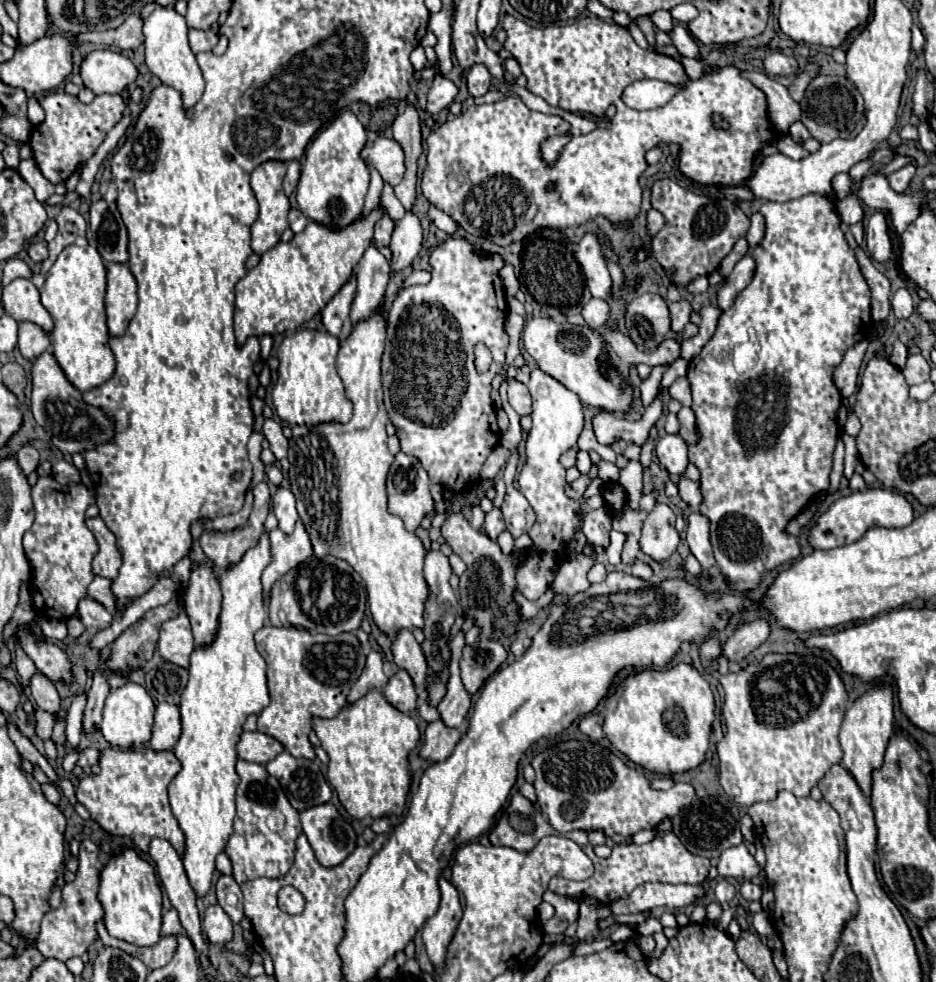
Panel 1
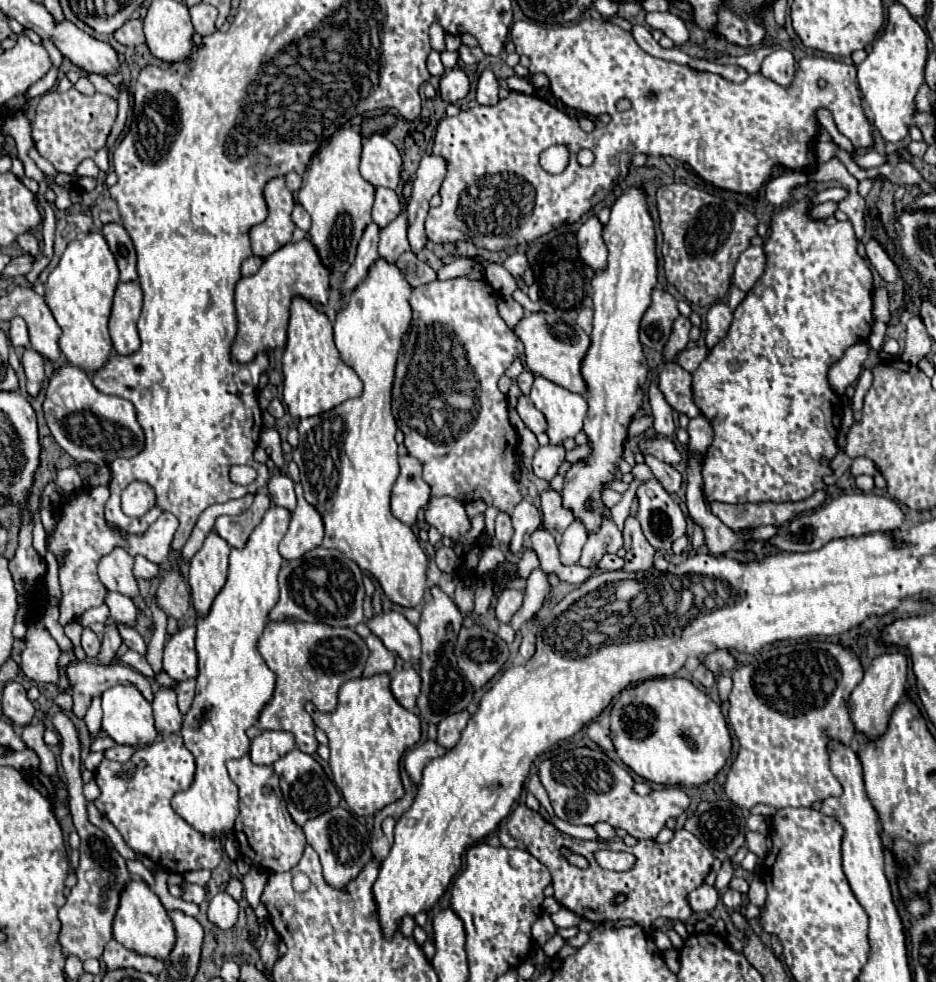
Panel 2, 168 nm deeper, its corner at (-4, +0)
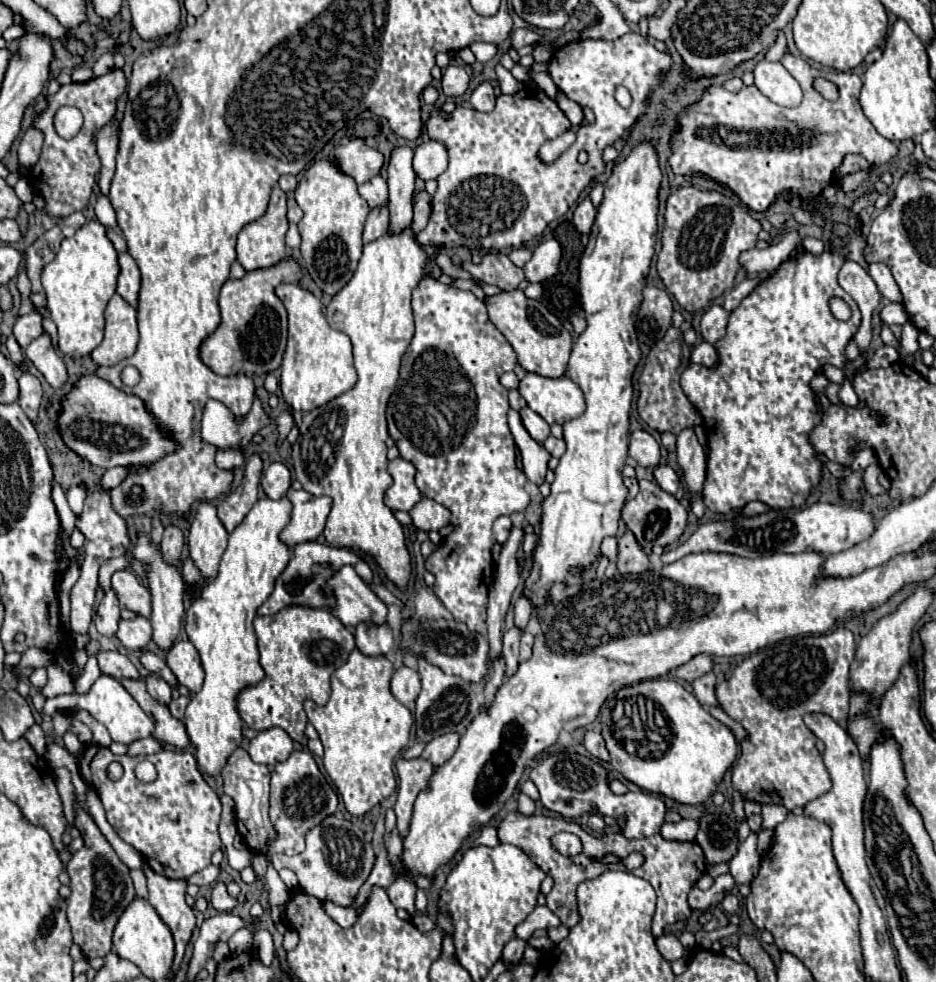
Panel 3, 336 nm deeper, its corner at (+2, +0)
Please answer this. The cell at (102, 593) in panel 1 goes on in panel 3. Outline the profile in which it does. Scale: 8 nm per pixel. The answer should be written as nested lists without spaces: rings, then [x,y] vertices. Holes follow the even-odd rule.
[[[146,617],[120,619],[116,635],[124,647],[134,649],[134,651],[142,651],[148,645],[148,641],[152,639],[152,627]]]

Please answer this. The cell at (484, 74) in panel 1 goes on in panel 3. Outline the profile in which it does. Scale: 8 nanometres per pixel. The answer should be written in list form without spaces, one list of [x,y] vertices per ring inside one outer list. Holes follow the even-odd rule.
[[[488,81],[480,83],[474,89],[472,97],[470,97],[472,107],[478,109],[478,111],[492,111],[494,109],[494,101],[496,101],[496,95],[494,95],[494,89],[492,89],[492,85]]]

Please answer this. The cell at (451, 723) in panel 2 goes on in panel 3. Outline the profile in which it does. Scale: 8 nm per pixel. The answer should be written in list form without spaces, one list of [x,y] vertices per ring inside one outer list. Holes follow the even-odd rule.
[[[446,733],[442,737],[434,737],[434,741],[426,743],[426,749],[422,753],[424,759],[430,759],[434,765],[442,765],[446,759],[454,755],[458,747],[458,735],[456,733]]]

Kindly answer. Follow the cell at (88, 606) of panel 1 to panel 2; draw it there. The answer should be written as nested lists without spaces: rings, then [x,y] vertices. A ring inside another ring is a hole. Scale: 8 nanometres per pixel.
[[[120,625],[120,635],[124,639],[124,643],[132,649],[132,651],[138,651],[140,655],[146,655],[148,647],[144,643],[144,639],[138,635],[138,631],[134,627],[128,627],[128,625]]]

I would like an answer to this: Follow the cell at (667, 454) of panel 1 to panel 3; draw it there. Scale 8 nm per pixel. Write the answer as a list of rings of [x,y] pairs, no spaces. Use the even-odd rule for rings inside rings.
[[[634,431],[630,435],[630,455],[642,467],[656,467],[660,461],[660,445],[648,431]]]

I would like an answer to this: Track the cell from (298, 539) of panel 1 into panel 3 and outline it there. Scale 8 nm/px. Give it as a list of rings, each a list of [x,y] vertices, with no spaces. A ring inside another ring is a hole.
[[[288,489],[288,499],[294,505],[294,509],[292,509],[290,523],[280,533],[280,541],[290,549],[304,541],[316,541],[324,531],[332,499],[314,497],[304,489],[300,491]]]

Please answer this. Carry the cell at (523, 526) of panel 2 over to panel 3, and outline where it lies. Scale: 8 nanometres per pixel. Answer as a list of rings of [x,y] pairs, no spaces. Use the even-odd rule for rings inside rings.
[[[520,527],[510,529],[508,541],[502,545],[500,559],[494,571],[494,583],[488,597],[488,641],[490,641],[490,657],[496,659],[502,651],[502,635],[504,635],[504,619],[510,609],[512,593],[518,587],[520,573],[516,563],[516,551],[524,539],[524,531]]]

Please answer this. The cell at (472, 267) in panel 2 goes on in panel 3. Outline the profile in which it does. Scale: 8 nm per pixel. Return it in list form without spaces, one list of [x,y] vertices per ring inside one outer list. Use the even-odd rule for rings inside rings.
[[[488,253],[480,265],[462,261],[460,267],[474,279],[488,285],[498,285],[504,291],[514,291],[524,281],[524,271],[516,267],[504,253]]]

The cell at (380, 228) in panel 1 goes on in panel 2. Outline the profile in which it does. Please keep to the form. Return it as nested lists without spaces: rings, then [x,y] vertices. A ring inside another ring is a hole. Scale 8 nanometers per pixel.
[[[376,187],[376,201],[374,201],[374,209],[372,209],[374,223],[378,223],[384,229],[384,225],[388,225],[388,221],[392,221],[392,217],[396,217],[396,213],[400,213],[398,193],[394,189]]]

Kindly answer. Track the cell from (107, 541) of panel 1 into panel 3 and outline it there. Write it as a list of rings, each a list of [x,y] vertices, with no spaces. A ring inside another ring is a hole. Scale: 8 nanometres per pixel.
[[[116,571],[112,575],[112,589],[118,593],[122,609],[130,609],[138,615],[150,615],[150,593],[144,585],[138,583],[136,575],[130,571]]]

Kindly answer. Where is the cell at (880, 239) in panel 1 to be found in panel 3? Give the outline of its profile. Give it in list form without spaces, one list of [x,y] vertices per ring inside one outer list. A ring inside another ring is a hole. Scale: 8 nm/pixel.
[[[874,263],[874,265],[868,265],[868,275],[874,279],[874,283],[878,285],[878,291],[888,299],[888,301],[894,301],[894,303],[900,303],[902,301],[902,293],[890,273],[890,269],[882,263]]]

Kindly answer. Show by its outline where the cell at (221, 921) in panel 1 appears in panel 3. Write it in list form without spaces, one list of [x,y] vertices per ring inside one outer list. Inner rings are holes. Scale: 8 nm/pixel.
[[[218,881],[212,889],[212,897],[210,897],[210,905],[218,911],[218,913],[224,913],[224,911],[232,911],[236,907],[236,899],[232,899],[228,893],[226,893],[226,885],[222,881]]]

